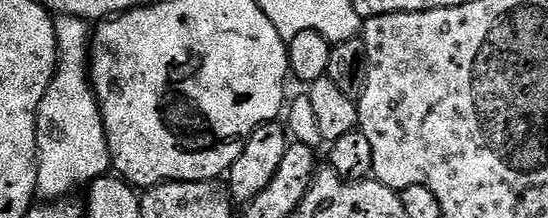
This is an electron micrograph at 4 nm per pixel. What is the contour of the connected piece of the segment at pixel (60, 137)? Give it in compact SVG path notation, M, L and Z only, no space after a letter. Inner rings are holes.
M57 16L53 25L57 39L57 69L37 111L36 199L41 202L72 197L76 188L84 189L111 168L101 105L89 78L90 25L78 16Z

